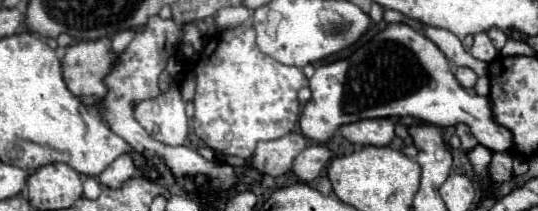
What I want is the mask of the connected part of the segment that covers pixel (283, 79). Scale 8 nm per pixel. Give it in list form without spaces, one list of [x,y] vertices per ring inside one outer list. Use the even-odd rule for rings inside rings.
[[[241,24],[237,28],[225,30],[223,34],[219,34],[219,38],[211,38],[201,56],[203,58],[193,64],[193,70],[197,72],[193,130],[209,148],[247,160],[253,156],[257,142],[277,140],[293,130],[295,122],[299,120],[297,92],[307,86],[307,78],[301,68],[285,66],[275,58],[263,54],[255,44],[255,30],[251,24]]]

